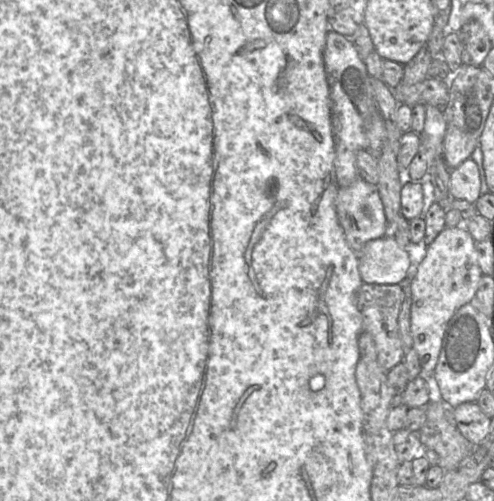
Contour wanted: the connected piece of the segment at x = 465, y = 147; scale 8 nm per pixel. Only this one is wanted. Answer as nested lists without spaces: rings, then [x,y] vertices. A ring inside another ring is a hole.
[[[448,125],[442,145],[442,155],[450,170],[470,158],[478,145],[478,139],[471,138],[457,127]]]

